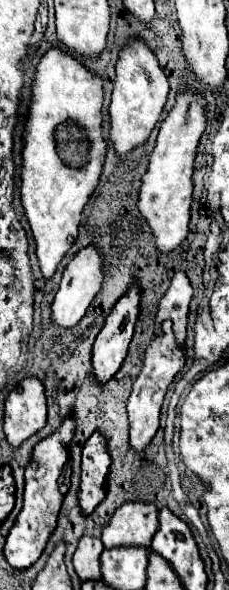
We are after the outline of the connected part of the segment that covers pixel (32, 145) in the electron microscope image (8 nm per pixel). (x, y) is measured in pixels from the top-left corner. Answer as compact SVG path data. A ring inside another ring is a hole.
M59 47L49 49L41 57L41 61L37 63L35 79L31 83L31 103L29 103L27 123L25 123L25 131L23 131L21 205L25 209L27 223L35 237L37 259L41 263L41 271L43 271L45 279L51 279L51 275L55 273L63 255L73 245L73 241L77 237L83 207L87 205L91 193L95 191L95 187L99 183L99 175L101 175L101 169L105 163L105 155L107 155L107 141L103 139L103 133L101 133L101 105L103 105L103 79L97 73L89 71L83 63L79 63L75 57L67 55ZM63 119L79 119L79 123L83 123L83 127L87 127L87 131L91 131L91 139L95 139L95 147L91 147L91 163L87 163L87 167L83 167L83 171L67 171L67 167L63 167L63 163L59 163L59 155L55 155L55 123L63 123Z

